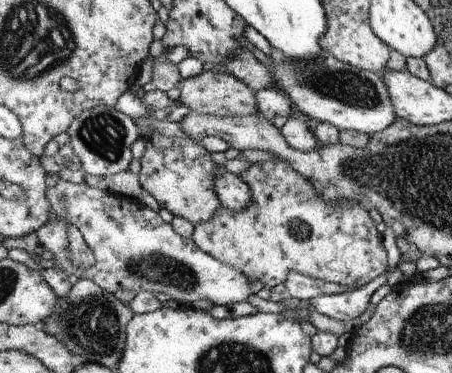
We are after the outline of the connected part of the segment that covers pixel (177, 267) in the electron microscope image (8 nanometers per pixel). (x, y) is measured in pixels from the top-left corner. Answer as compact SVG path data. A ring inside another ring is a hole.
M60 180L54 187L49 187L48 195L46 195L49 204L49 221L45 223L41 229L35 231L38 236L41 250L50 251L53 255L54 265L58 269L62 269L69 276L75 273L80 278L90 280L99 285L104 291L115 293L118 289L126 289L126 291L152 291L152 293L164 293L172 299L180 302L193 302L198 299L208 299L212 305L231 305L236 301L246 301L248 296L252 294L250 291L250 281L244 273L239 272L235 267L222 263L214 256L206 253L199 248L194 240L186 239L185 236L178 235L177 231L172 231L172 224L164 223L159 213L148 209L148 207L140 207L134 198L122 197L115 192L93 188L82 182L75 184L66 180ZM72 223L76 225L86 241L86 245L92 249L96 264L88 269L77 269L68 259L70 252L68 251L68 237L66 234L66 225Z

